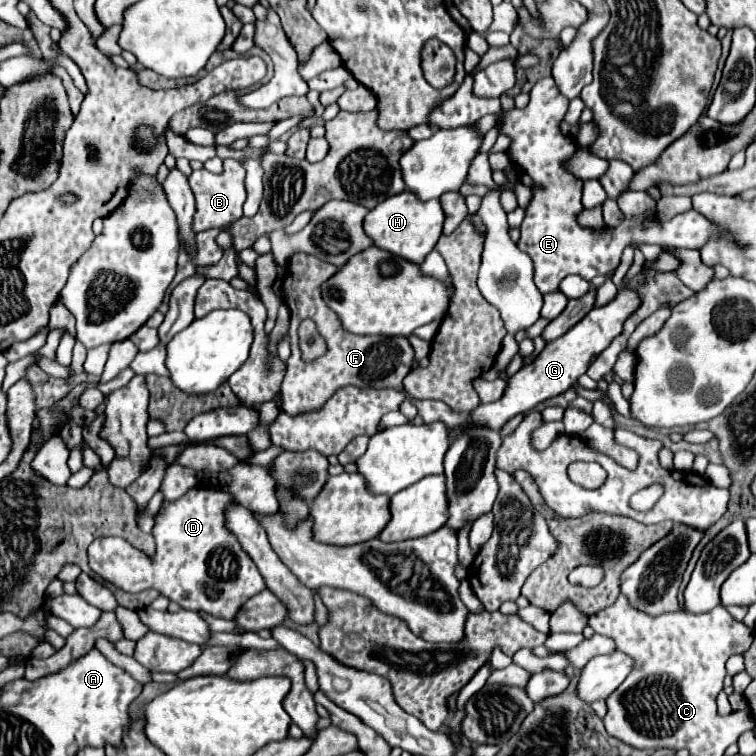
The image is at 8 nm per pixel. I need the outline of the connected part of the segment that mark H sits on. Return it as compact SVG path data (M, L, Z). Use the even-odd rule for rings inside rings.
M403 191L397 197L389 197L381 201L375 209L371 209L365 217L363 229L365 233L373 239L375 247L389 251L397 257L405 257L407 261L421 265L425 257L433 251L437 239L441 237L441 227L443 227L443 209L439 199L431 201L417 201L413 193Z

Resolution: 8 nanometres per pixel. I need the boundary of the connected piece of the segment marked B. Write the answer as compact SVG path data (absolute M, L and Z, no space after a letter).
M235 159L223 161L223 173L211 173L207 169L199 169L199 171L193 171L189 175L189 185L195 193L195 203L197 203L197 211L193 215L193 231L195 233L205 231L205 229L225 227L243 215L241 207L247 199L243 179L245 179L245 169Z

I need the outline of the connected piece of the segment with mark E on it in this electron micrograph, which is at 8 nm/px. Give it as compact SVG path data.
M465 77L461 87L455 95L443 99L439 105L433 107L429 113L429 123L437 125L439 129L455 129L473 125L477 119L485 115L497 115L497 129L501 135L511 139L507 149L509 161L517 165L523 173L533 179L531 187L531 201L525 209L525 219L521 223L521 237L517 247L527 253L535 267L535 285L541 293L555 291L567 275L581 275L583 279L591 281L597 275L603 275L615 269L621 263L621 253L629 243L659 243L663 247L691 247L701 249L709 239L721 239L725 231L721 225L707 219L697 211L685 211L675 215L667 223L653 225L645 229L643 225L625 219L617 227L603 227L603 229L585 229L579 225L577 217L583 211L581 203L581 187L583 181L577 179L571 171L567 171L565 163L577 153L579 145L573 137L565 135L559 127L561 117L567 111L569 99L561 95L553 77L539 79L531 89L531 101L525 109L509 109L505 111L499 105L499 99L481 99L475 97L471 91L471 77Z

